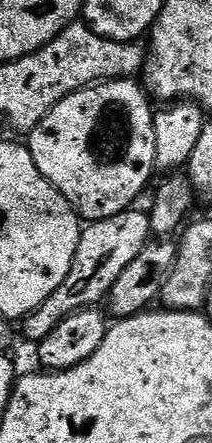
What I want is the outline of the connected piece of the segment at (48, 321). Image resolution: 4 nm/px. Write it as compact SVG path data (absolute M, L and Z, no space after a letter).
M128 209L108 219L96 219L82 228L77 253L65 281L61 281L58 289L36 311L22 320L23 335L32 339L32 344L37 345L42 339L49 337L49 333L53 333L53 329L57 329L57 325L61 325L65 317L75 311L94 308L102 299L104 302L110 296L111 286L117 281L117 277L121 277L125 265L129 265L129 261L133 261L133 257L141 253L141 249L153 235L150 214L146 210L135 210Z

